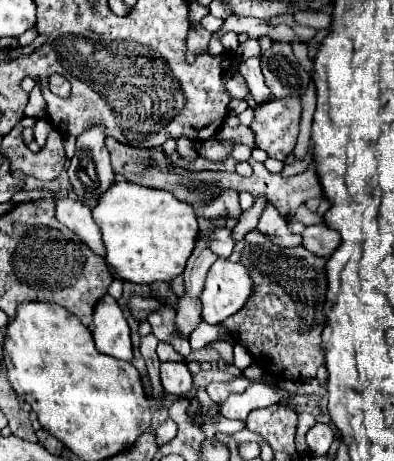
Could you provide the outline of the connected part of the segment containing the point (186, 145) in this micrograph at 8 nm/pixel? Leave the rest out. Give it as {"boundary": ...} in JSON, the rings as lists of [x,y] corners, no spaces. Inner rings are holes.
{"boundary":[[[178,139],[178,155],[182,159],[186,159],[186,161],[194,161],[198,157],[196,147],[194,147],[194,143],[190,139]]]}

